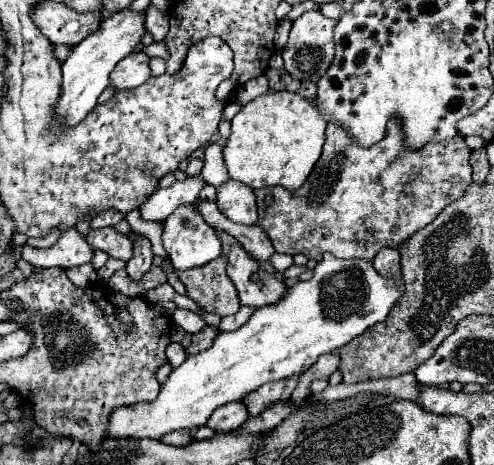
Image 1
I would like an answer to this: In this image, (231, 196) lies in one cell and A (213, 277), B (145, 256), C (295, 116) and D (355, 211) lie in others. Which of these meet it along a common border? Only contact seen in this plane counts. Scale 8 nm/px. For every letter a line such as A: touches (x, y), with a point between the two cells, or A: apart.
A: apart
B: apart
C: touches (242, 183)
D: touches (256, 206)

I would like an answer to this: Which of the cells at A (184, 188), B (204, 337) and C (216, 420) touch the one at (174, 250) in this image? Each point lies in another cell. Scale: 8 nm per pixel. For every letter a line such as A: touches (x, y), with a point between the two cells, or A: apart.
A: touches (177, 207)
B: apart
C: apart

